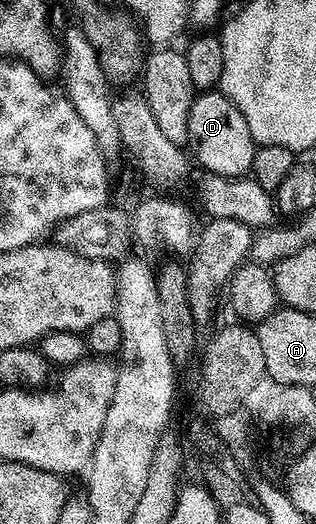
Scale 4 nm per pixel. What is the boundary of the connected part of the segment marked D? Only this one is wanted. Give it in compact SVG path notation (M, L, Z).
M213 89L199 92L190 105L187 146L192 147L193 157L207 174L244 177L252 170L258 144L250 133L250 125L246 125L246 117L242 117L223 91Z

